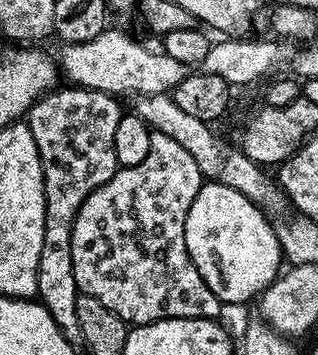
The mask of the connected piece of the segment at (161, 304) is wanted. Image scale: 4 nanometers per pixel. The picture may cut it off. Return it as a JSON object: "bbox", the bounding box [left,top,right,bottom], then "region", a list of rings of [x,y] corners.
{"bbox":[72,130,221,326],"region":[[[153,130],[150,156],[137,166],[117,169],[116,175],[106,180],[102,188],[86,196],[78,212],[72,233],[72,251],[74,280],[80,293],[94,296],[98,304],[106,304],[110,312],[132,326],[145,326],[167,318],[219,319],[221,300],[210,292],[186,248],[186,216],[190,216],[190,204],[194,204],[194,196],[198,196],[205,181],[198,164],[194,164],[194,156],[190,156],[178,140],[170,140],[170,136]]]}

